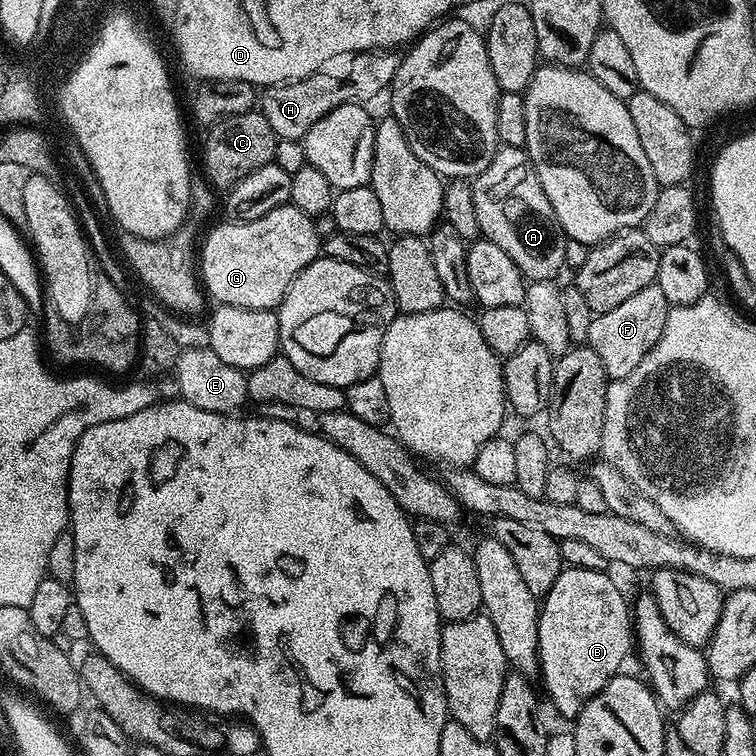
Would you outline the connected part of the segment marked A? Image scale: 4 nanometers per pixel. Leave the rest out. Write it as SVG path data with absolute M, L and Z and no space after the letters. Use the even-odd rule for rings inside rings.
M497 148L490 166L472 180L472 189L481 237L506 250L529 281L555 281L564 268L566 237L554 214L554 206L550 206L550 198L546 198L546 190L542 190L542 182L538 182L527 151Z

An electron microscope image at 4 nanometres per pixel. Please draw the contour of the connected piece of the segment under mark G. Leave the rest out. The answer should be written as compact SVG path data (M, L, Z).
M283 204L270 214L262 214L254 222L223 222L208 237L203 237L198 252L198 268L202 273L202 284L207 295L220 304L239 308L275 309L284 300L290 282L306 266L310 266L322 252L322 239L315 229L315 219L291 204Z

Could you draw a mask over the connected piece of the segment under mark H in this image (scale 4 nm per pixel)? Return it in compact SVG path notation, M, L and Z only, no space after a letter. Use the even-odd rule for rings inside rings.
M385 50L378 58L372 58L372 56L360 58L360 64L356 64L349 78L332 78L326 70L321 70L305 79L271 85L263 91L260 110L267 118L277 139L303 139L309 132L310 126L318 122L319 118L324 117L330 110L344 104L364 103L378 91L389 87L396 76L399 61L397 53Z

